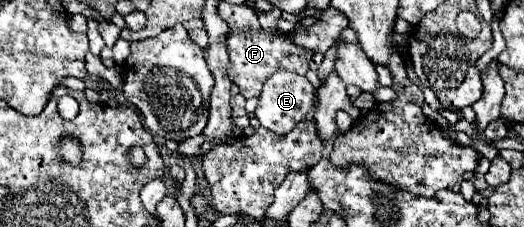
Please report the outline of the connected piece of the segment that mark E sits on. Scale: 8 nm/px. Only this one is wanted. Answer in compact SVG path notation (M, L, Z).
M280 69L274 75L270 75L268 81L264 83L264 89L262 89L262 95L260 95L260 101L258 101L254 115L262 127L266 127L278 135L286 135L312 111L314 93L316 91L308 83L306 77L292 73L292 71L286 71L286 69Z

